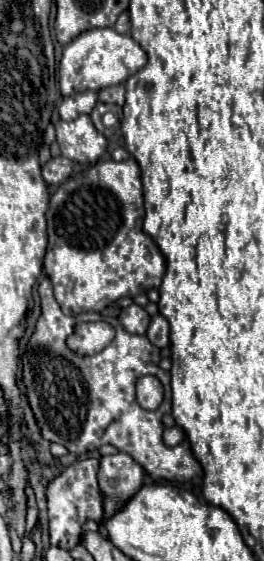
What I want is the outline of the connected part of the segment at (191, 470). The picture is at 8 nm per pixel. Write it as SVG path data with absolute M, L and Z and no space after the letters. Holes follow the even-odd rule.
M48 278L40 282L38 292L42 298L42 316L36 324L36 332L26 344L22 368L28 402L42 436L66 446L78 456L96 452L102 444L112 444L120 452L130 454L154 480L188 482L190 478L200 476L202 466L194 458L190 444L186 444L186 450L172 450L162 440L162 416L170 408L170 374L160 368L160 350L152 346L146 336L128 334L118 318L92 314L92 320L110 322L116 336L102 352L80 358L66 346L66 338L74 332L76 318L66 316L60 310ZM148 374L156 376L164 386L164 402L156 410L140 408L134 396L136 380Z

